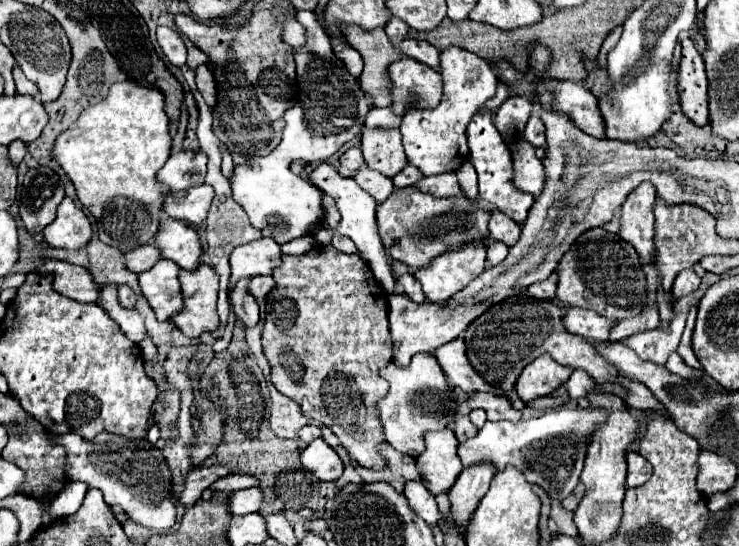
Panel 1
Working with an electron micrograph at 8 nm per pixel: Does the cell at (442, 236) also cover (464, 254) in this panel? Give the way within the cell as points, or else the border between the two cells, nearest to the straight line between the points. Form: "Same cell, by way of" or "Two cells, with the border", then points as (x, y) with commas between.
Two cells, with the border (411, 270), (424, 267), (436, 256), (464, 242), (476, 241), (483, 243)

